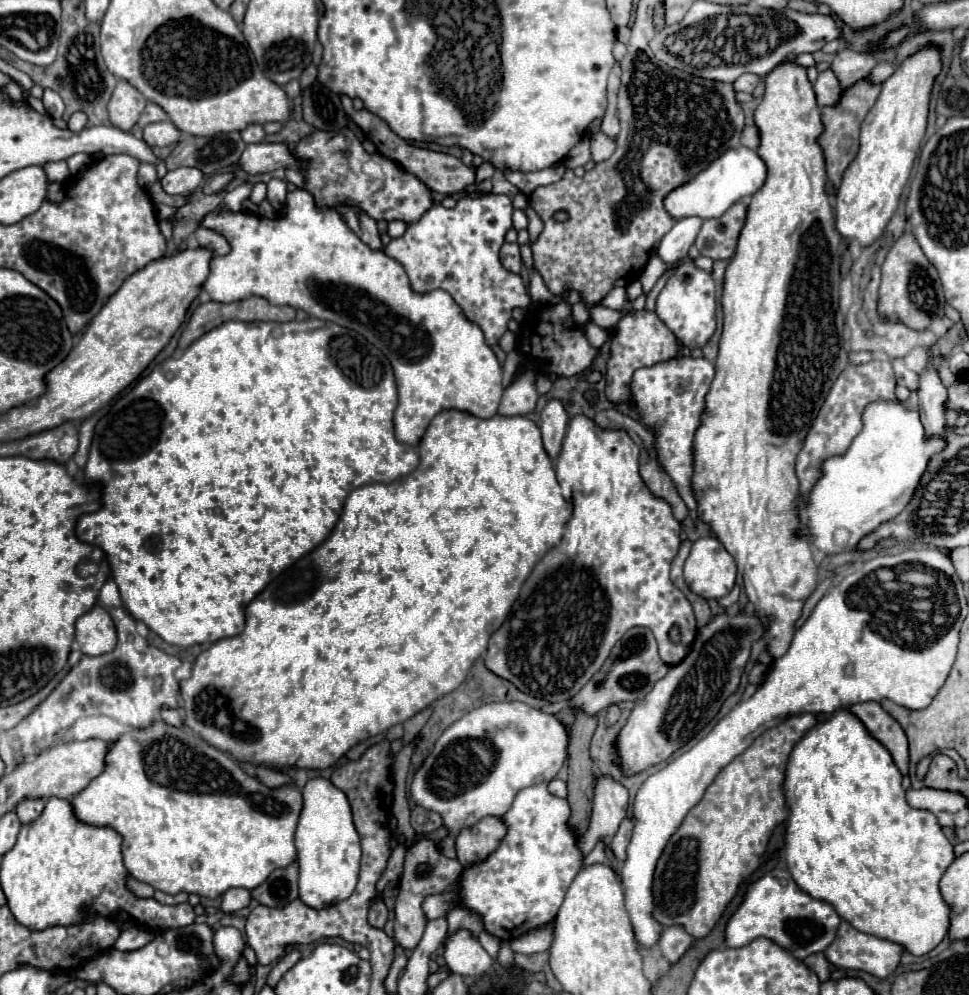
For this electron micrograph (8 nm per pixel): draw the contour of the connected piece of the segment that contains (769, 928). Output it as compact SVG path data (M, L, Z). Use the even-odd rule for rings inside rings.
M773 869L749 887L745 901L727 923L725 941L729 947L743 947L763 935L803 961L807 955L825 951L829 947L829 943L835 939L839 923L841 917L829 903L803 893L787 869Z

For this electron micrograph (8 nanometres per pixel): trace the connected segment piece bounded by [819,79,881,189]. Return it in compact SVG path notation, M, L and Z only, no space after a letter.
M863 79L859 83L855 83L851 89L843 91L839 103L835 107L823 107L821 109L821 117L823 117L823 135L821 135L821 147L825 153L825 161L827 161L827 177L829 183L837 189L843 177L843 171L849 167L851 159L855 159L857 151L859 151L859 127L861 121L865 119L865 115L869 113L869 109L875 105L877 97L881 91L881 83L873 83L869 79Z

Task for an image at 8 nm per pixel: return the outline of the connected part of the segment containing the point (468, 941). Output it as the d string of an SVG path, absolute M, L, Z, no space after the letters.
M457 929L445 939L443 957L451 973L459 975L483 975L493 963L477 937L467 929Z

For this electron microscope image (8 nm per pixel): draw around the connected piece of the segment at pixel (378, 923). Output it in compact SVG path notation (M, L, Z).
M383 901L373 903L373 907L369 911L369 923L373 927L377 927L377 929L383 929L385 921L387 921L387 907L385 907L385 903Z

